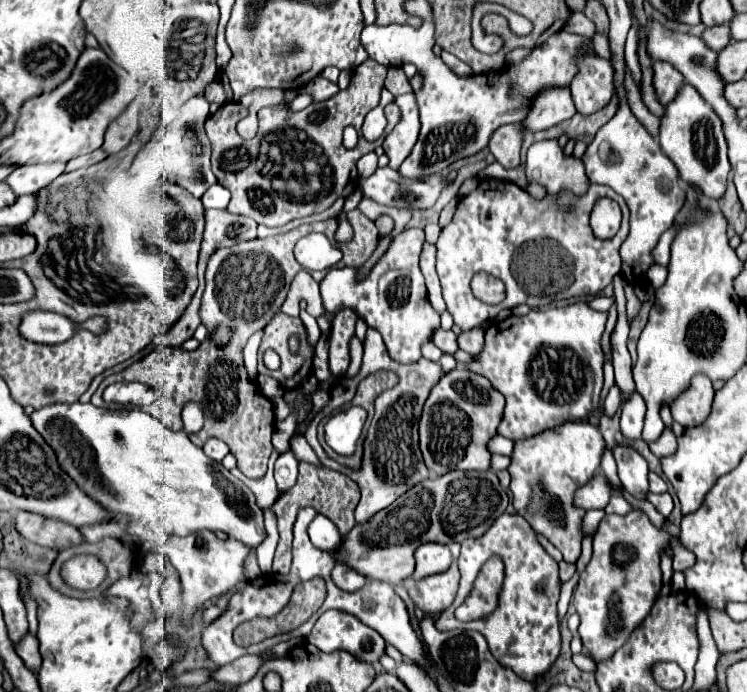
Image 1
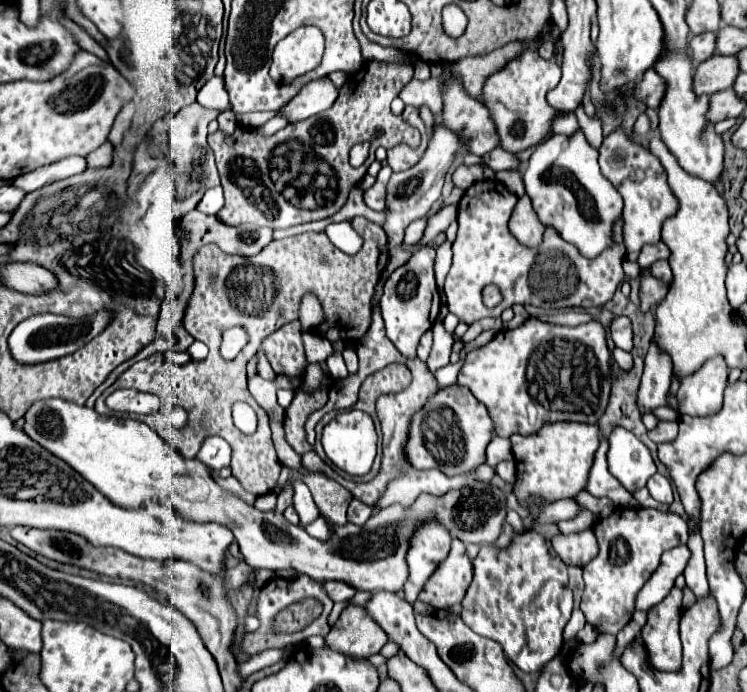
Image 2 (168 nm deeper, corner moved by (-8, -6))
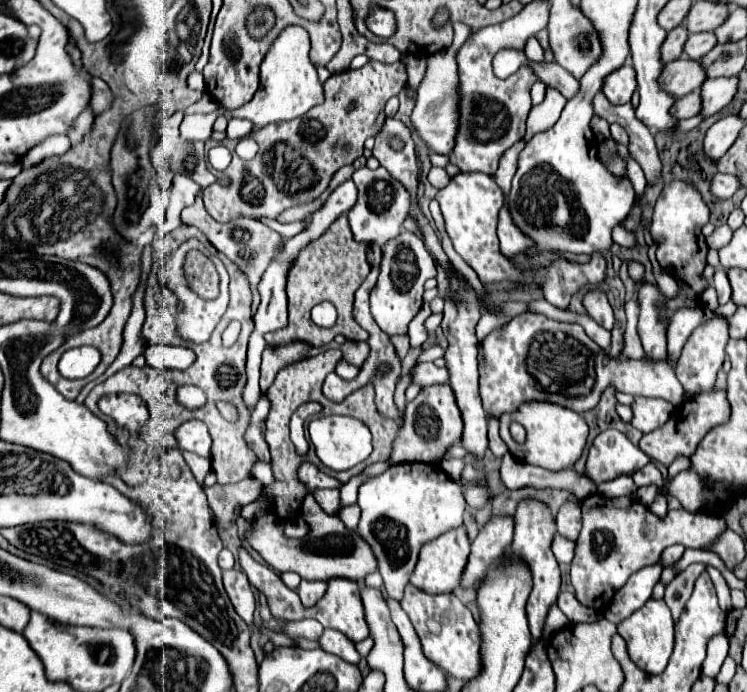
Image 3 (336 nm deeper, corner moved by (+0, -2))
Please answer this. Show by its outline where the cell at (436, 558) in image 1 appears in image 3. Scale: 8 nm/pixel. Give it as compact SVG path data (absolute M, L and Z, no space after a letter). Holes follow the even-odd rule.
M397 464L359 486L361 520L357 532L371 542L379 558L379 572L385 590L391 598L403 598L409 576L417 564L417 554L423 544L435 540L453 526L463 524L465 496L463 486L451 480L441 466L435 464Z

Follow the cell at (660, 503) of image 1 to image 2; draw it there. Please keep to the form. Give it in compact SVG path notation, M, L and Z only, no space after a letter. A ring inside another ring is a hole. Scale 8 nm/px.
M643 488L643 490L637 490L637 492L633 492L635 494L635 498L637 498L637 502L641 504L641 506L647 506L647 508L657 508L657 510L663 510L663 512L667 512L669 508L665 508L663 504L659 504L659 502L655 502L653 498L651 498L651 494Z

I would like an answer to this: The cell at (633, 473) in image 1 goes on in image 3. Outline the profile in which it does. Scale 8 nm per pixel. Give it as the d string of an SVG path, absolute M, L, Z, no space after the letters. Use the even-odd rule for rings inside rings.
M609 428L593 440L585 472L595 484L601 484L623 474L633 476L645 464L649 464L649 456L639 450L639 446L635 446L621 430Z

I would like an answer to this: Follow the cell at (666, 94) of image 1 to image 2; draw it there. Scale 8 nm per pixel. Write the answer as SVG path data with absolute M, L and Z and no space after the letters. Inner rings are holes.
M645 70L641 80L635 84L633 94L637 100L641 100L649 108L657 108L663 94L665 94L665 82L655 70Z

